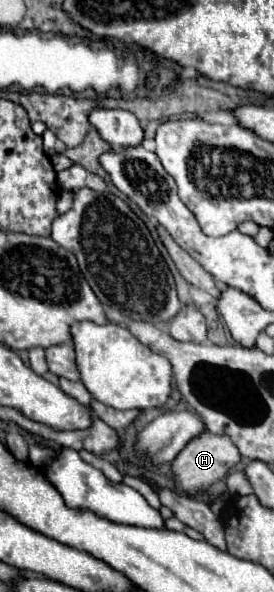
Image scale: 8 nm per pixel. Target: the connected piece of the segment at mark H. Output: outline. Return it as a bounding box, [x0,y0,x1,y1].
[173,429,241,493]

